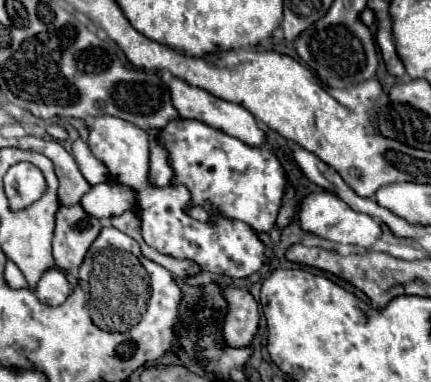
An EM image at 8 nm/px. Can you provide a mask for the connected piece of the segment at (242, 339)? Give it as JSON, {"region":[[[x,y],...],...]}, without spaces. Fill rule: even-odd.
{"region":[[[223,285],[221,295],[229,305],[229,311],[221,327],[225,343],[229,347],[249,347],[259,327],[257,301],[247,289],[235,285]]]}

